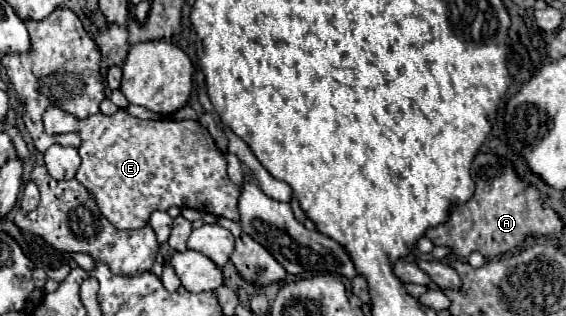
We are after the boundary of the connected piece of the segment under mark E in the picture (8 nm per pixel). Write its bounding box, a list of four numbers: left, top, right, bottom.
[43,106,239,230]

